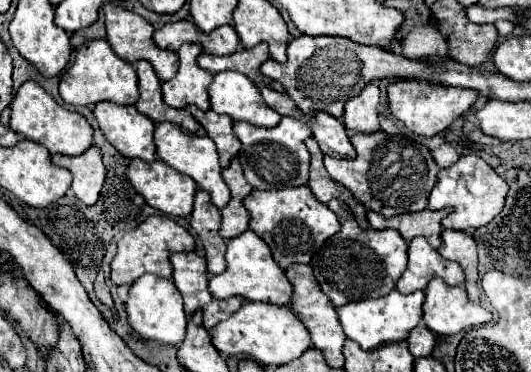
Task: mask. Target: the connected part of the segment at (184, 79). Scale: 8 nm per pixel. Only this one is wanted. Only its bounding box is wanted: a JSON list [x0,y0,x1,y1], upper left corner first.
[162,43,214,111]

